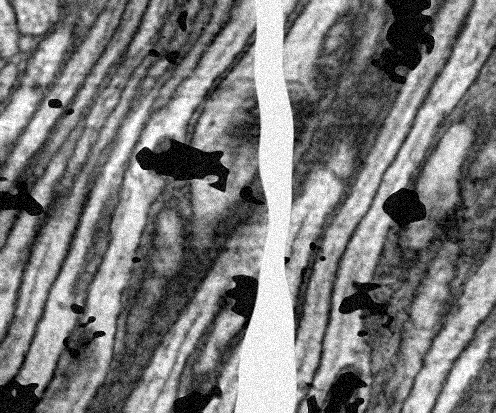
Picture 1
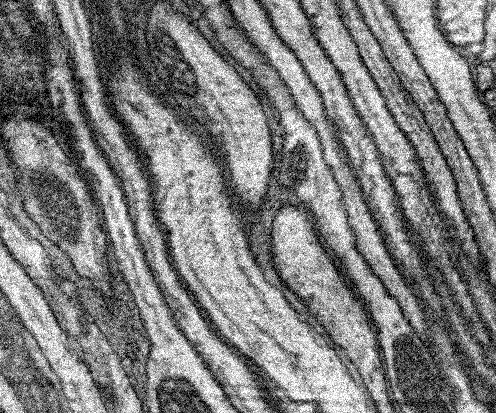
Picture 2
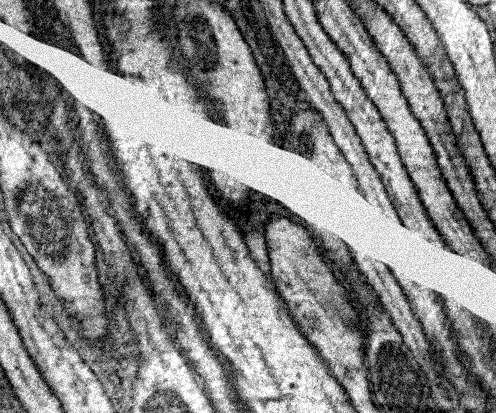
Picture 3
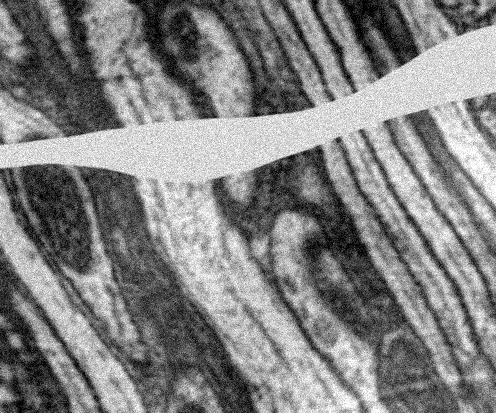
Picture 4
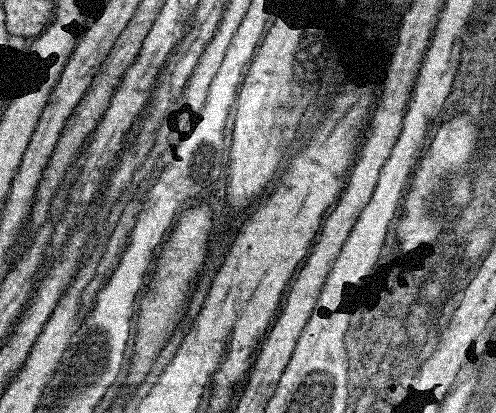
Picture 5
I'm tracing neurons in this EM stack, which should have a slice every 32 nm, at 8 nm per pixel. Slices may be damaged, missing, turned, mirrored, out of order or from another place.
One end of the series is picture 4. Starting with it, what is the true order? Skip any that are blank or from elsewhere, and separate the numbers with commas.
4, 3, 2, 5, 1

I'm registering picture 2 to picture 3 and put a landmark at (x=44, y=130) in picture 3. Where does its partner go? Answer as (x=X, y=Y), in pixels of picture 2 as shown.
(x=54, y=114)

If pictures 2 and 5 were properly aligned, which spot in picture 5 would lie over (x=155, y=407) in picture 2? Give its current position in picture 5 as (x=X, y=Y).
(x=338, y=403)

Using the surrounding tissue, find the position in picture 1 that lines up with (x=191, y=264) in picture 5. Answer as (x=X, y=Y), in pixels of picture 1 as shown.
(x=175, y=266)

